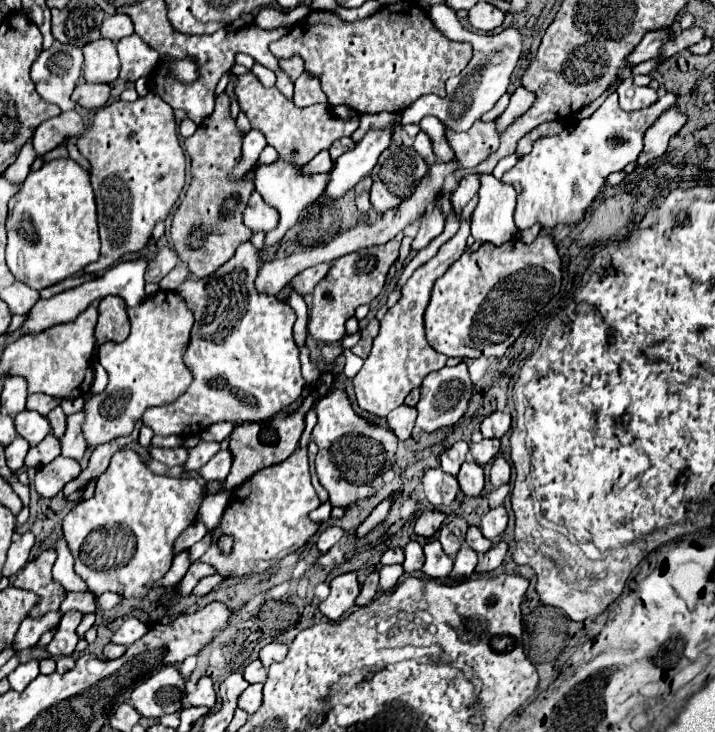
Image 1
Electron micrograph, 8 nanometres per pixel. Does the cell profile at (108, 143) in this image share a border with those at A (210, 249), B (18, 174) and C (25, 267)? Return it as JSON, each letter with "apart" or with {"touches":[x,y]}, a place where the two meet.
{"A":{"touches":[183,149]},"B":"apart","C":{"touches":[97,220]}}

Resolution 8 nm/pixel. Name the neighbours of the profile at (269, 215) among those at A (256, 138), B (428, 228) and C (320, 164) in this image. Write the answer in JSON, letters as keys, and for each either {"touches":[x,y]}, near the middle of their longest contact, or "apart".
{"A":"apart","B":"apart","C":"apart"}

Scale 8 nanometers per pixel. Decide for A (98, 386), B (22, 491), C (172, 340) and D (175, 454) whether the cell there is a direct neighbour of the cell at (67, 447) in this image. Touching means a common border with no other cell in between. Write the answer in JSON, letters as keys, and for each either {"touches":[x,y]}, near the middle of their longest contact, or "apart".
{"A":"apart","B":"apart","C":{"touches":[82,430]},"D":"apart"}

